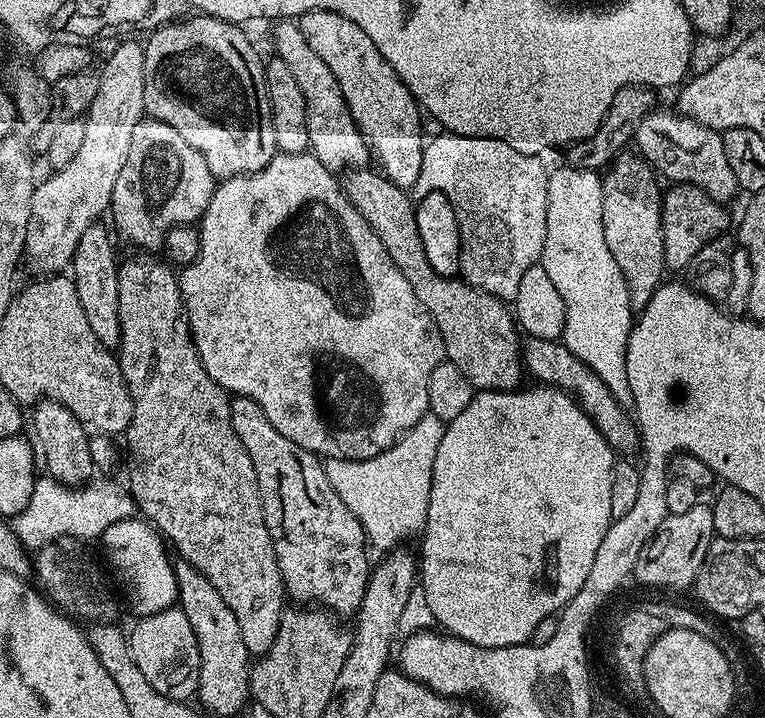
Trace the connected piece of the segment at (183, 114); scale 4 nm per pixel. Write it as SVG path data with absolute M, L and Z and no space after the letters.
M192 14L187 18L177 19L171 24L161 24L151 33L152 36L144 44L144 110L151 119L166 122L166 126L174 126L202 158L206 158L206 166L210 166L210 174L217 181L230 180L235 176L251 176L252 173L262 170L277 156L274 142L274 122L270 118L270 98L266 94L266 78L264 77L265 61L260 60L254 45L248 41L245 29L239 24L231 24L229 20L219 20L207 14Z

